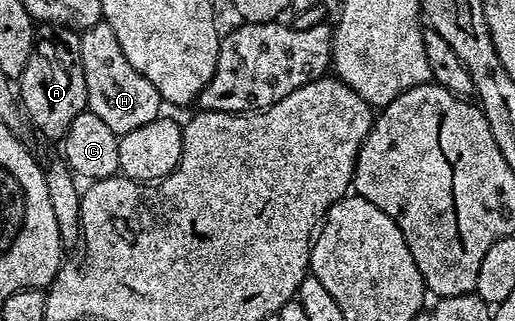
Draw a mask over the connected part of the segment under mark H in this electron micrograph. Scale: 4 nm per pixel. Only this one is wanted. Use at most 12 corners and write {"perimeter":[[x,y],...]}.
{"perimeter":[[106,21],[81,31],[86,104],[116,135],[163,113]]}

